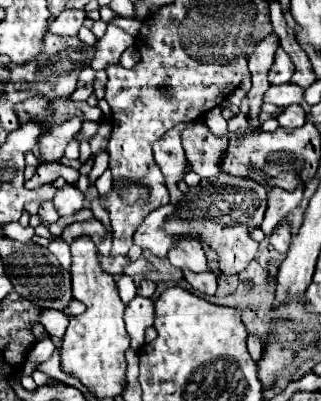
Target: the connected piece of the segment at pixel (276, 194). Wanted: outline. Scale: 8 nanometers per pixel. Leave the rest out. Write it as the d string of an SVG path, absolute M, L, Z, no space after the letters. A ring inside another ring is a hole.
M278 186L268 190L268 208L264 214L264 222L260 226L266 236L270 236L272 230L276 228L276 224L300 204L302 192L304 192L302 188L298 188L296 192L286 192L284 188L278 188Z

